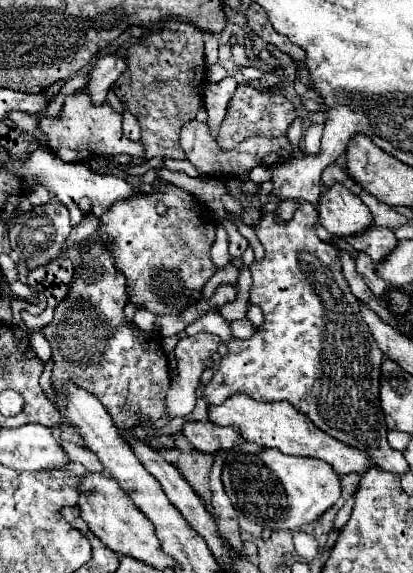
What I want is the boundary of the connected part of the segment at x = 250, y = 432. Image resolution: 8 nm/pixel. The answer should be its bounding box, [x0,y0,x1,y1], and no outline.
[209,394,375,474]

